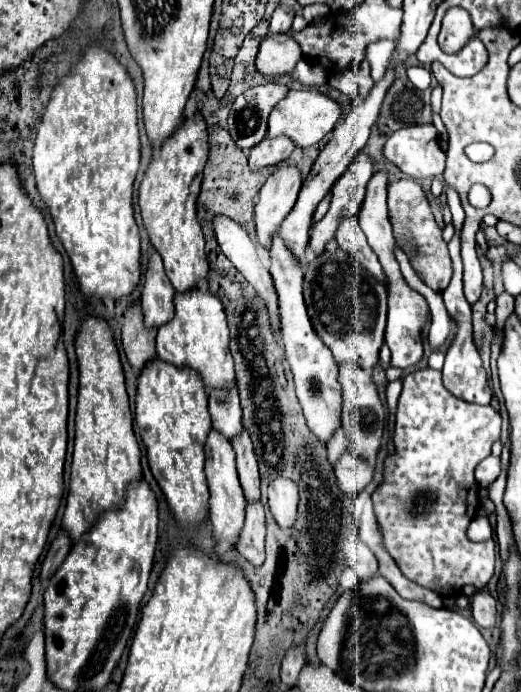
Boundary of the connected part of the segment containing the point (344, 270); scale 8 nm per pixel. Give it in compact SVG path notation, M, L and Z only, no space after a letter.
M340 247L332 253L324 251L306 265L304 301L314 331L338 363L354 361L368 371L378 363L386 319L380 319L380 281L368 269L352 261Z

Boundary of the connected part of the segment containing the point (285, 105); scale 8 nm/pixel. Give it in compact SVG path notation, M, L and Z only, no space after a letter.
M316 89L290 91L290 95L286 99L282 99L280 105L276 105L272 109L272 115L268 119L268 137L286 135L300 149L306 149L310 145L320 143L336 127L340 117L342 117L342 107L332 97L328 97L328 95L324 95L324 93L316 91Z

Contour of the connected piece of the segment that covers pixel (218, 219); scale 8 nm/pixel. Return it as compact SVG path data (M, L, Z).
M216 215L214 217L216 239L224 251L224 255L232 261L232 265L244 275L244 279L256 289L256 293L268 303L268 311L272 317L272 327L276 335L280 335L278 323L278 297L272 283L268 269L262 265L254 243L250 241L248 233L228 217Z

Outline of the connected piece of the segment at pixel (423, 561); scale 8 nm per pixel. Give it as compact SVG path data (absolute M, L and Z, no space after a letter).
M434 369L408 373L402 383L404 389L398 399L398 415L394 425L396 453L386 457L384 479L372 495L382 545L410 581L436 591L440 597L460 595L464 585L482 589L494 575L496 543L492 539L470 541L466 531L482 505L478 501L480 487L474 479L474 467L490 455L492 443L500 439L500 415L492 405L484 407L468 403L448 393L442 385L442 373Z

